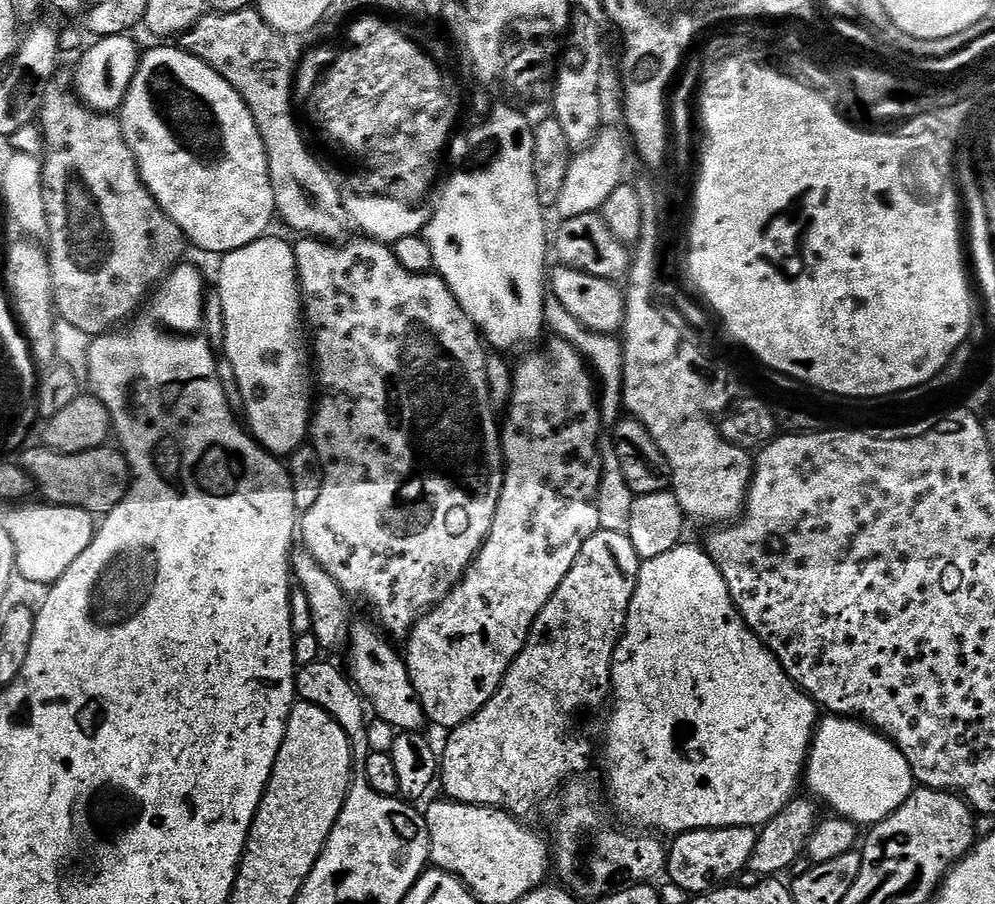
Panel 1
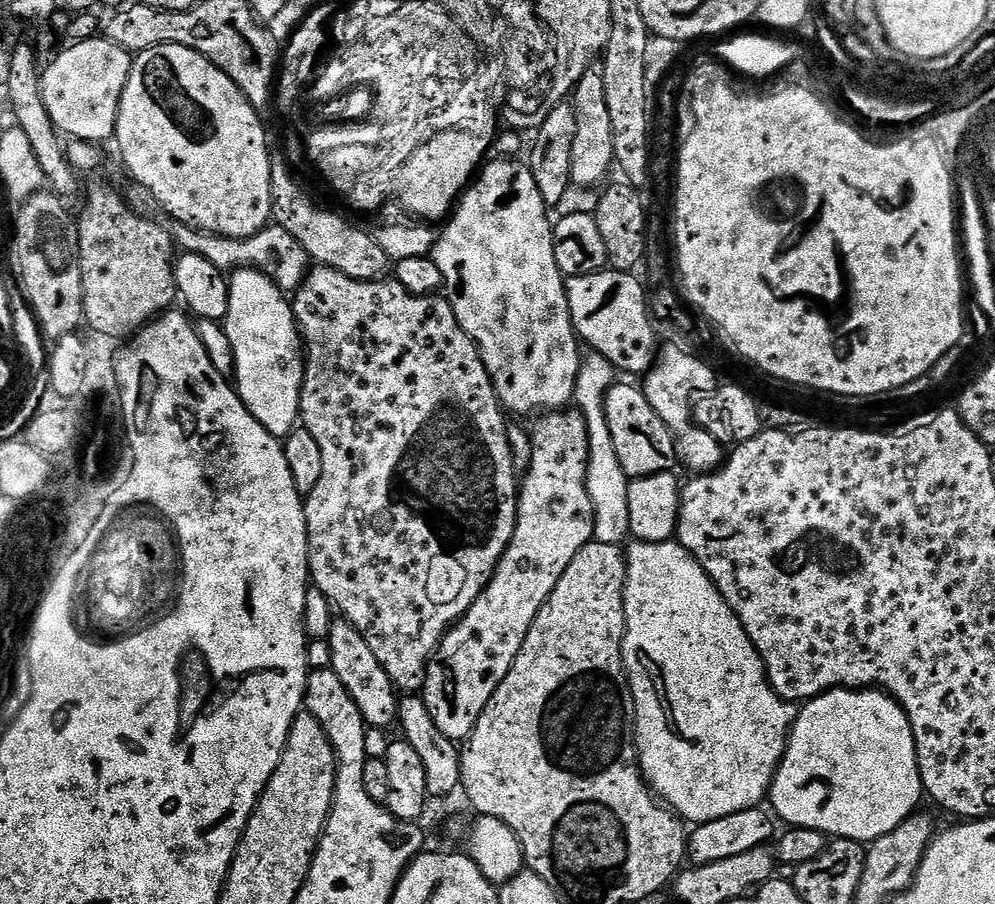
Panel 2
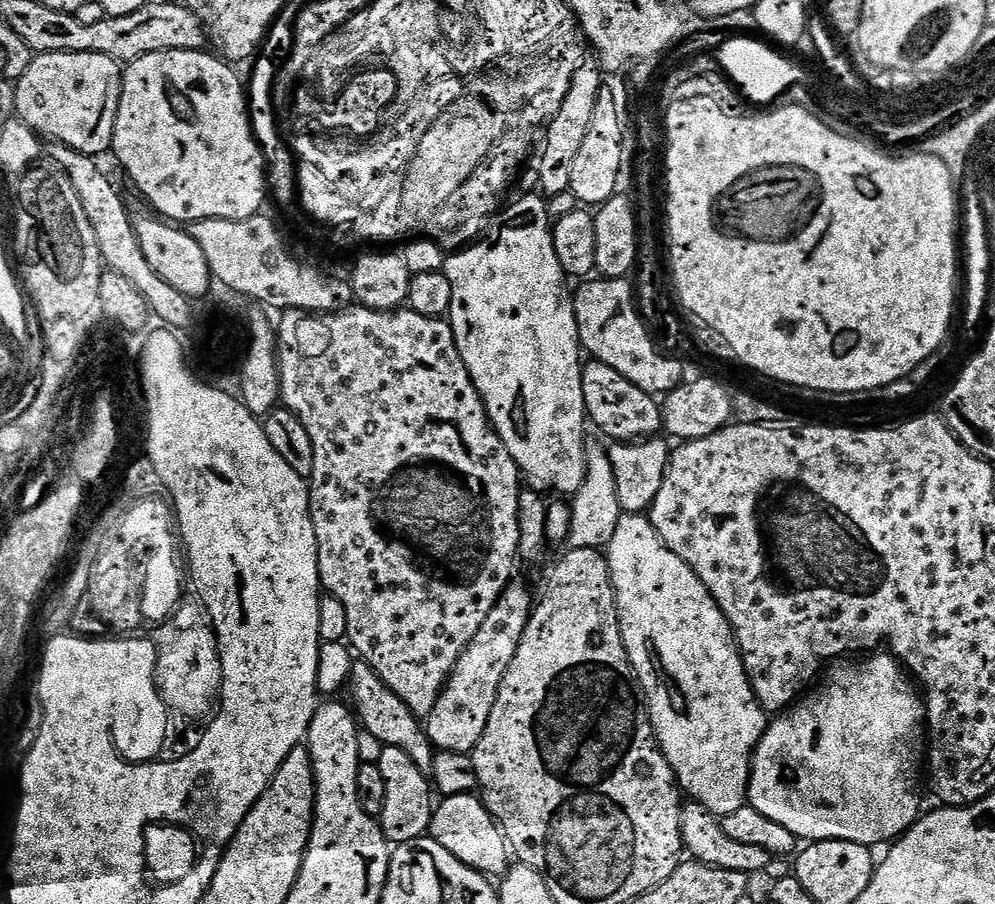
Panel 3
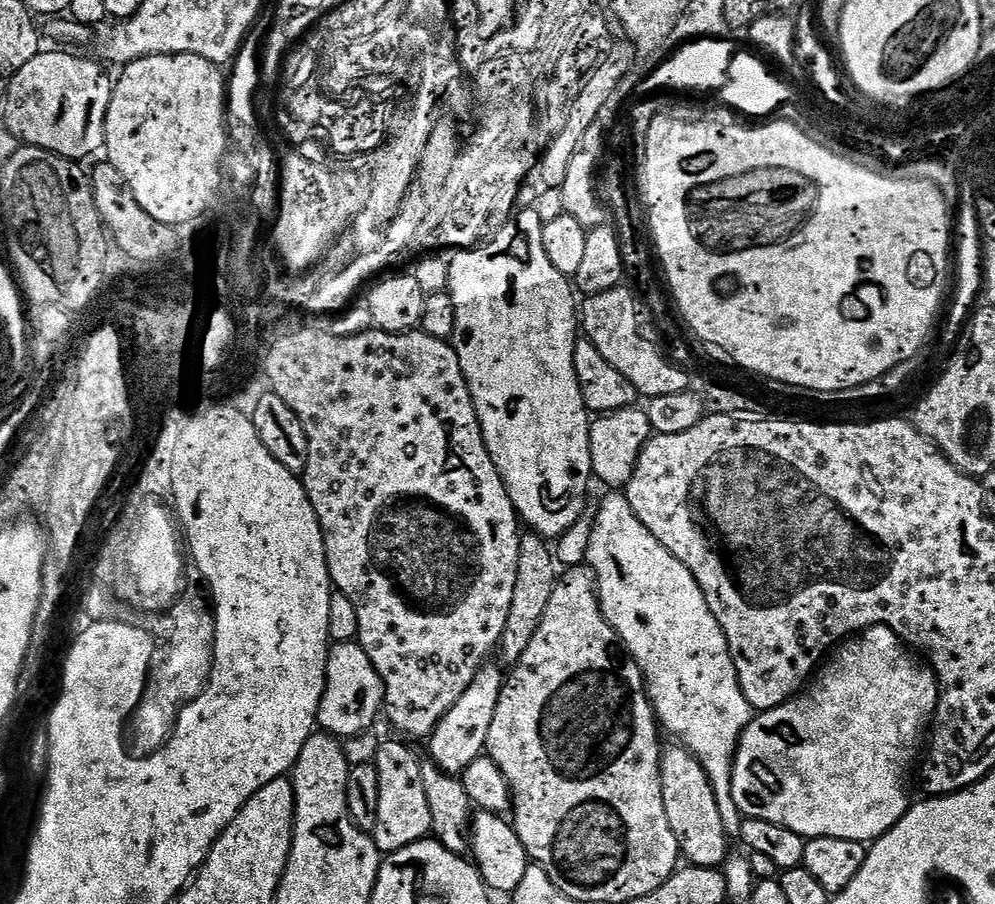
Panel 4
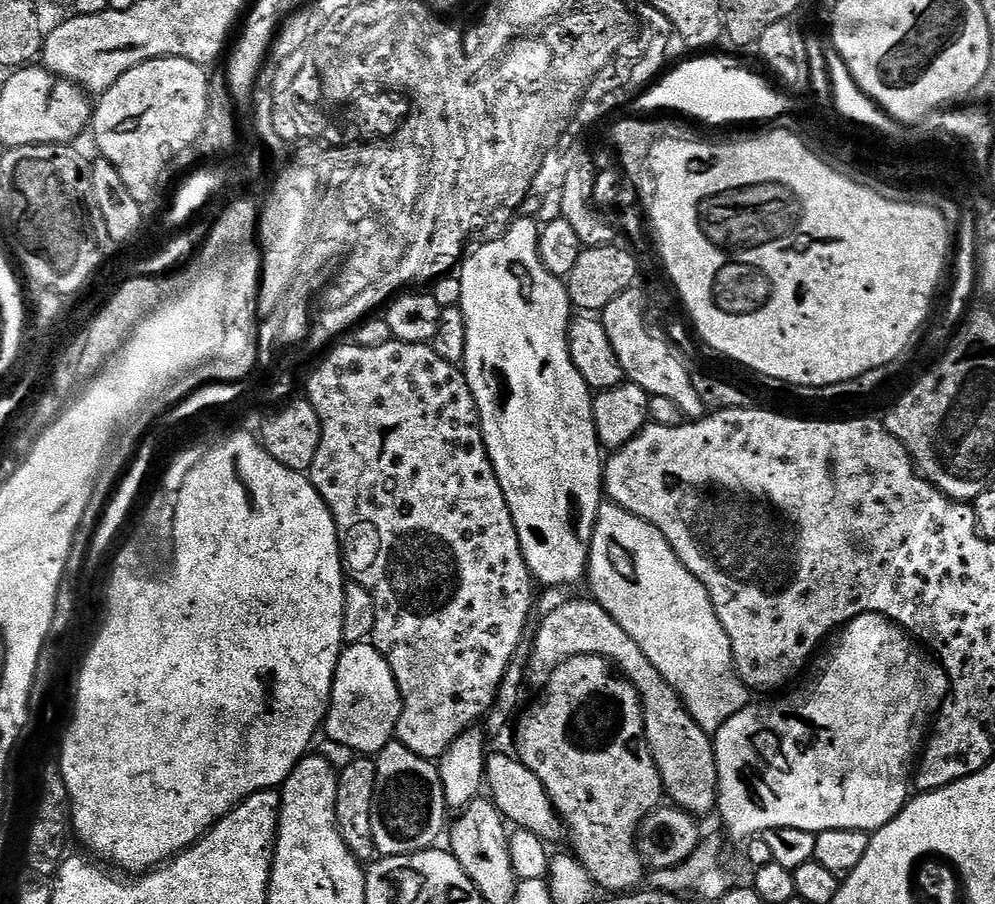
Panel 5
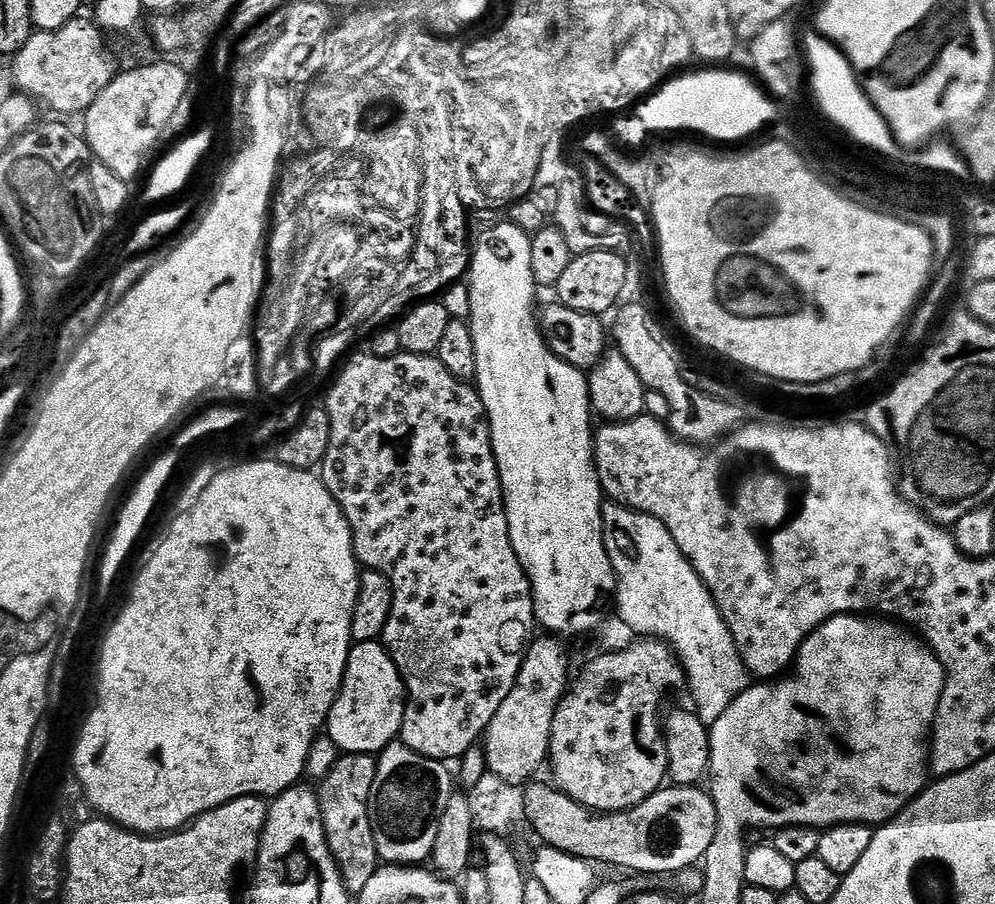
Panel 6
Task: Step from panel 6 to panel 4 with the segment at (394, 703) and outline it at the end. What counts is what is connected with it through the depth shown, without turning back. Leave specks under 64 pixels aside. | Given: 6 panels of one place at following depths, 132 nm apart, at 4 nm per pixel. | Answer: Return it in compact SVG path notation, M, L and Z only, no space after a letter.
M359 642L333 643L328 650L326 686L316 715L319 727L337 738L357 736L369 731L379 716L381 719L384 707L384 683L366 650L362 650Z

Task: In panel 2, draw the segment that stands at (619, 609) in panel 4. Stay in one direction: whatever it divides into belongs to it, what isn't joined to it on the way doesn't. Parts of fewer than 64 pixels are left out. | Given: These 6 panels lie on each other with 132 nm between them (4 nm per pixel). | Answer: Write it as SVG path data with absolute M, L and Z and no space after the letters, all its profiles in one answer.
M632 542L627 545L626 559L628 578L624 582L624 670L628 673L628 685L636 707L636 755L645 782L677 817L693 825L714 822L718 818L726 818L726 814L738 814L738 810L750 810L763 805L772 787L780 759L784 757L792 725L796 723L797 705L781 700L779 694L772 689L762 658L754 642L750 642L742 622L734 614L734 610L730 610L706 570L702 570L700 563L679 542Z

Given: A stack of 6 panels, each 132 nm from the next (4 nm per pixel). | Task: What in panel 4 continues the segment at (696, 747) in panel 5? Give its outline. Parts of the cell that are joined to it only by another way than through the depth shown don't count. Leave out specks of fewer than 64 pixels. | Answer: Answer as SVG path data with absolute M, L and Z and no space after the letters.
M683 746L665 747L660 754L660 773L662 774L662 802L666 806L666 818L670 818L670 830L674 830L674 838L678 838L678 846L683 859L695 868L717 868L723 865L728 856L730 837L726 826L722 826L722 810L718 806L716 796L712 793L712 783L706 770L694 758L694 754Z

